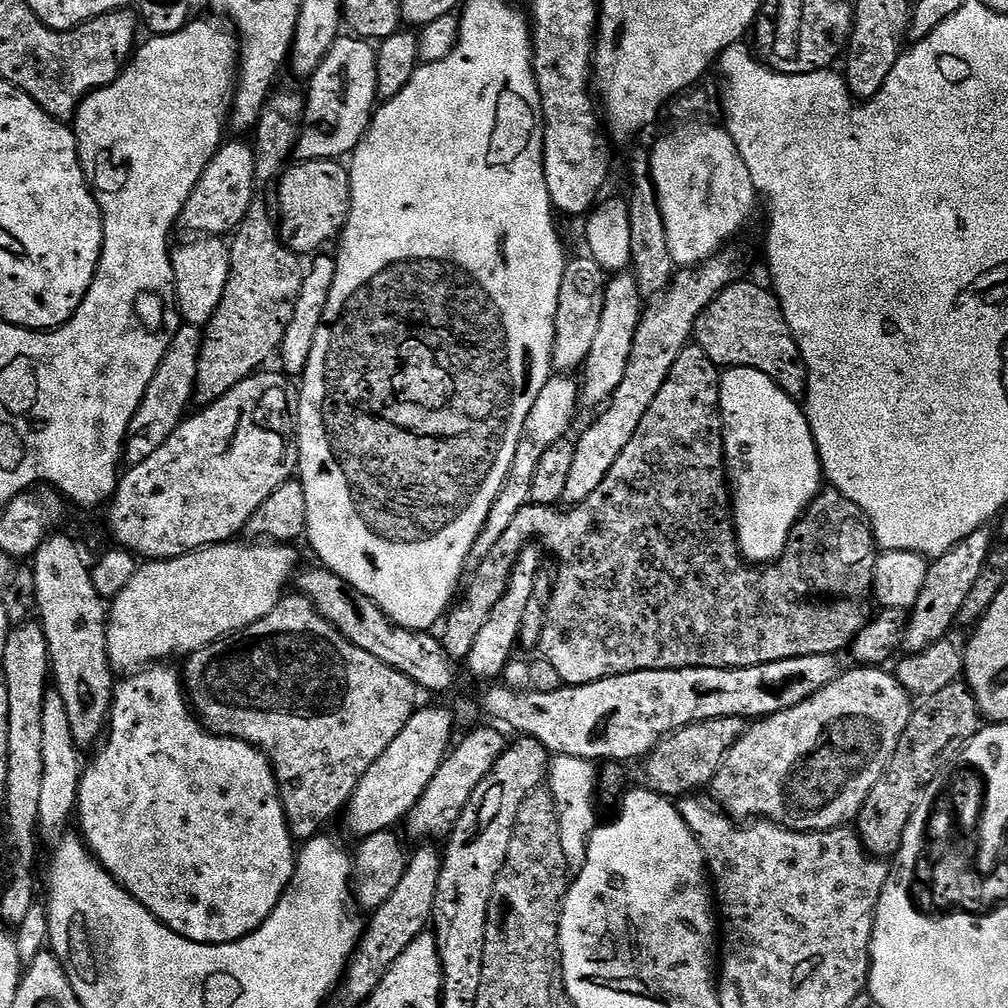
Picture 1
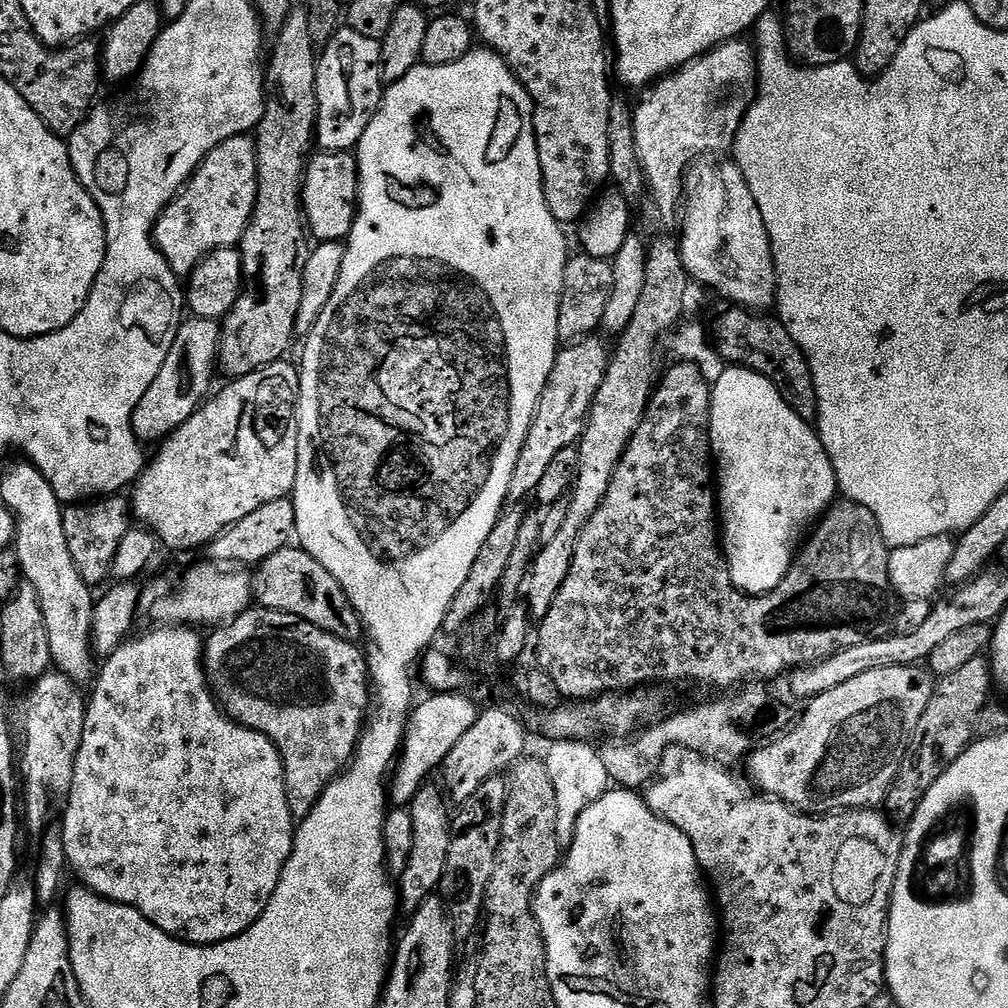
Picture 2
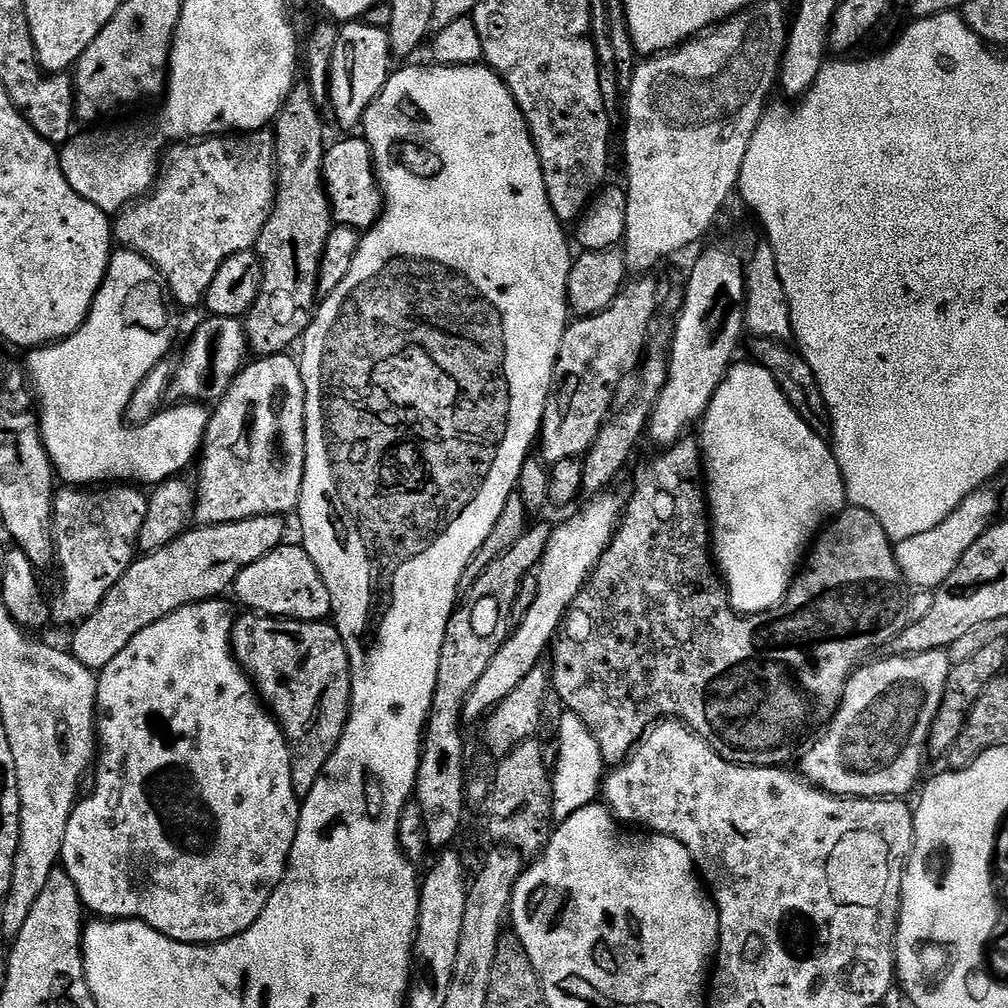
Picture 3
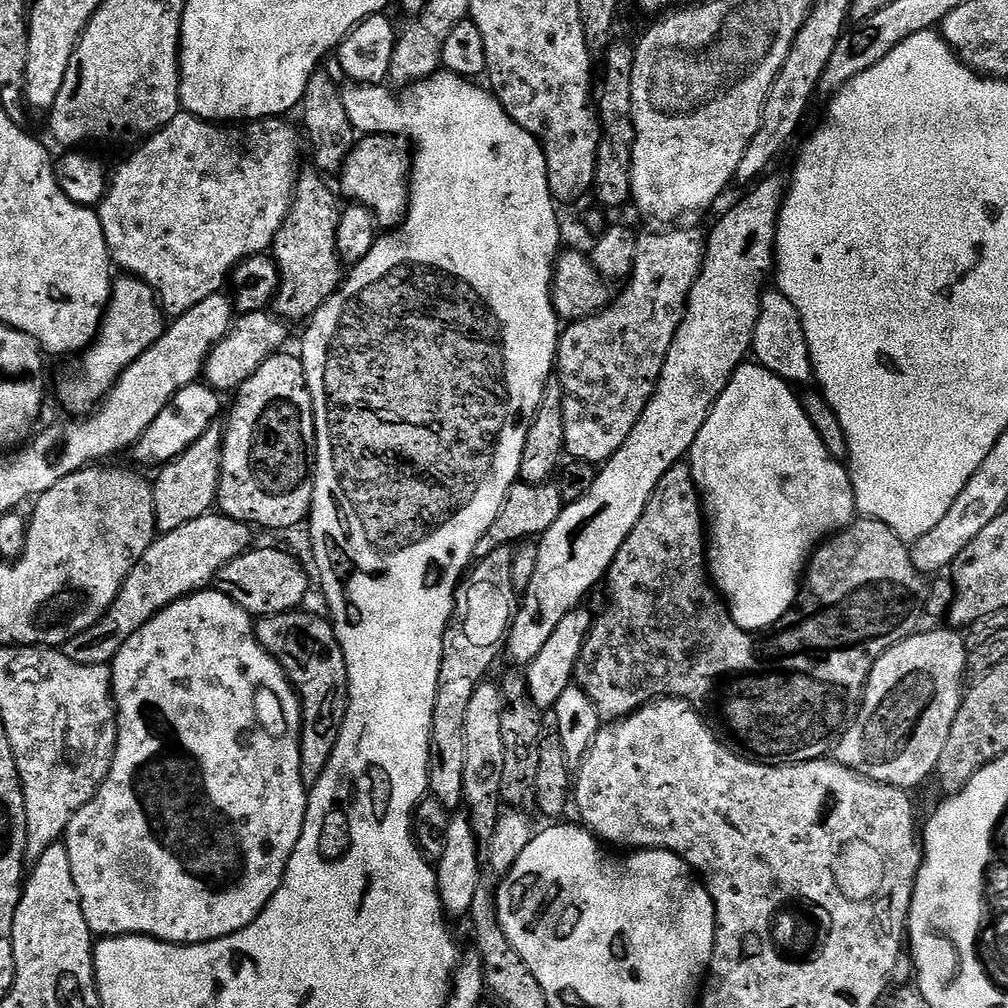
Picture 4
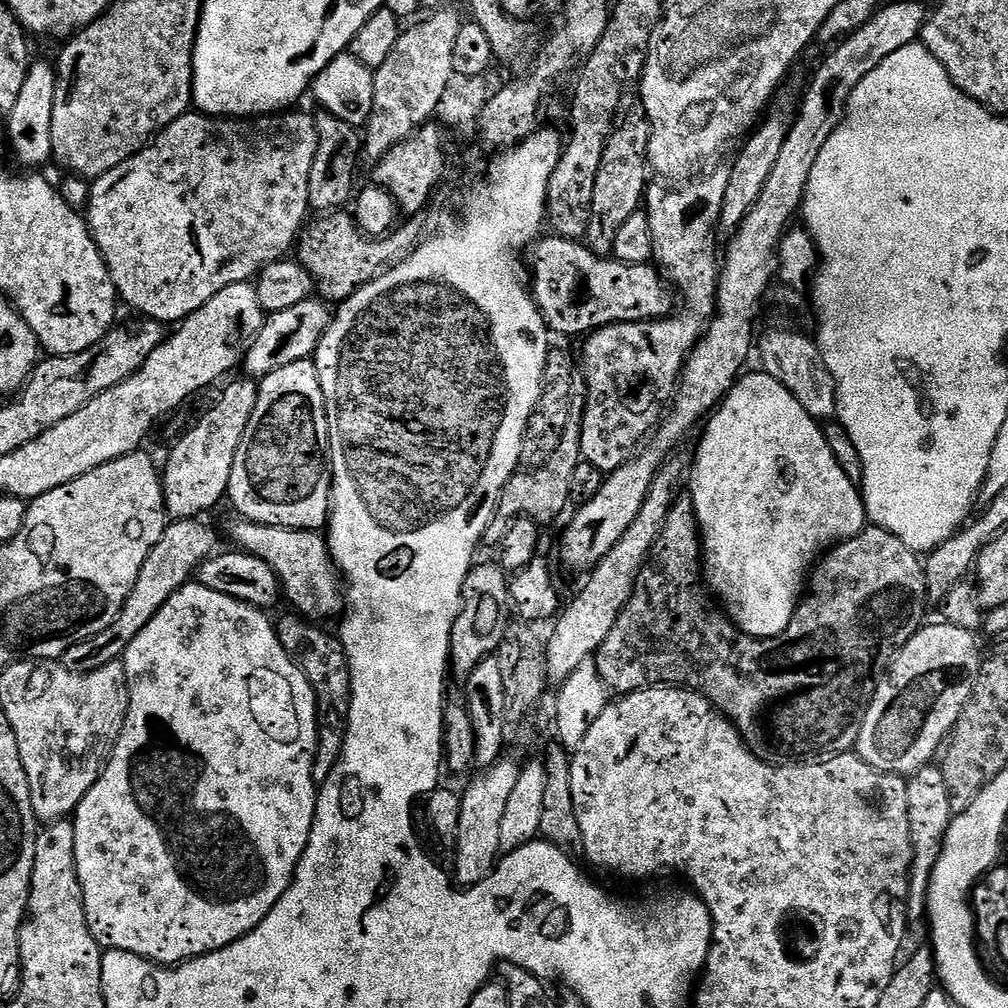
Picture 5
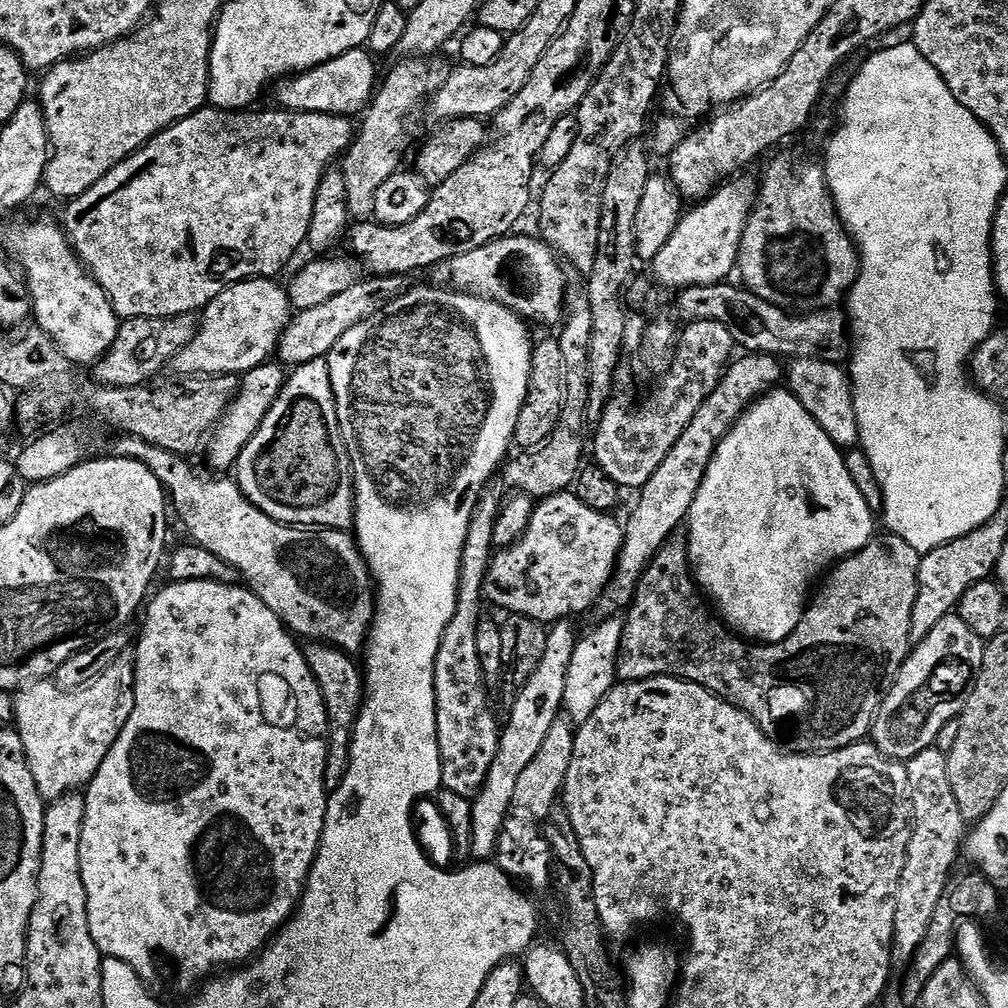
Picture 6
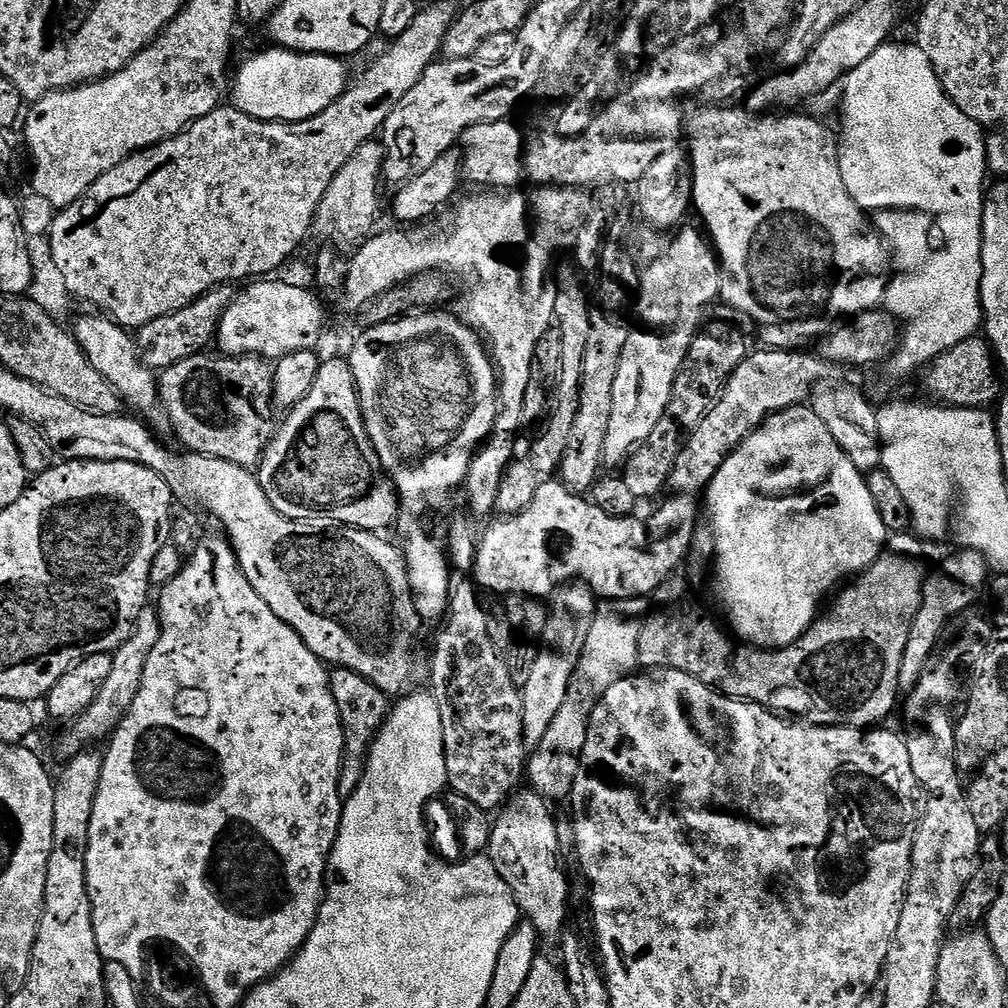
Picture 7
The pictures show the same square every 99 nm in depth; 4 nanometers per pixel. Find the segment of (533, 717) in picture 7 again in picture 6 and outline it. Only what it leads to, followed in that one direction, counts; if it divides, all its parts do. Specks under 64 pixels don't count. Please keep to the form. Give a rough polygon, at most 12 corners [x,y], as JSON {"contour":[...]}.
{"contour":[[548,628],[538,670],[519,685],[498,754],[472,800],[471,855],[497,855],[514,789],[562,715],[578,639]]}

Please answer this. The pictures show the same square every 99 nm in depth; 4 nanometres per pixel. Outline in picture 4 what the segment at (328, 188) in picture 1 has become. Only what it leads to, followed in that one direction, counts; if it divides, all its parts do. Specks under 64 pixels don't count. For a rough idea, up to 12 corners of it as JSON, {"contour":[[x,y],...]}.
{"contour":[[399,136],[357,139],[338,173],[343,199],[381,229],[408,219],[410,148]]}

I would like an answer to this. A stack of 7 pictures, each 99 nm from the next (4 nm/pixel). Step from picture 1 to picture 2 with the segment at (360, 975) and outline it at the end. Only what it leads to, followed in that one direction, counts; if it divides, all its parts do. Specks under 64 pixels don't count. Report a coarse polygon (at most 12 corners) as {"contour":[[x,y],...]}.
{"contour":[[423,784],[408,808],[414,818],[410,862],[398,900],[411,914],[437,895],[450,858],[450,801]]}

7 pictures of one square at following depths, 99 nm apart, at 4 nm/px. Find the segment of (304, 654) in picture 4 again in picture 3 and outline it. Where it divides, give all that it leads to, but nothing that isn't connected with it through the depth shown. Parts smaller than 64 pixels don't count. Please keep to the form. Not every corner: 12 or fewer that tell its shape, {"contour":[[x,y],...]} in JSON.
{"contour":[[244,614],[232,654],[308,796],[342,738],[335,623]]}

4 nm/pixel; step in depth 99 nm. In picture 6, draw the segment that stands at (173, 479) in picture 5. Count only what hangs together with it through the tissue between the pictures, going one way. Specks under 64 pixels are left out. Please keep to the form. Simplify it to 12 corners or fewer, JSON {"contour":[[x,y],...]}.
{"contour":[[276,362],[243,373],[206,441],[217,473],[235,469],[280,396]]}

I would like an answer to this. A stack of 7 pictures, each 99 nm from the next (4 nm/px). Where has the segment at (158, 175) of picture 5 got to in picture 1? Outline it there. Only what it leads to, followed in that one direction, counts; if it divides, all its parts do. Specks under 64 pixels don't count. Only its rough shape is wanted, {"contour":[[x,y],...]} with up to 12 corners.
{"contour":[[251,143],[221,144],[180,220],[235,233],[257,195]]}

